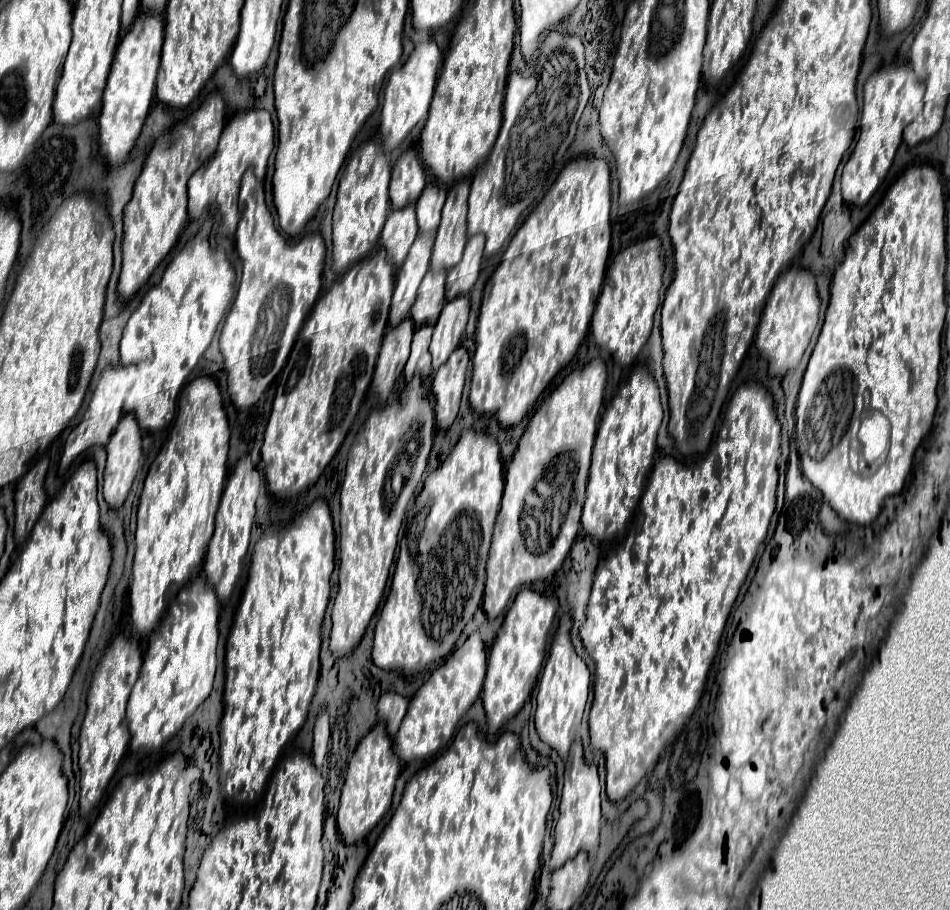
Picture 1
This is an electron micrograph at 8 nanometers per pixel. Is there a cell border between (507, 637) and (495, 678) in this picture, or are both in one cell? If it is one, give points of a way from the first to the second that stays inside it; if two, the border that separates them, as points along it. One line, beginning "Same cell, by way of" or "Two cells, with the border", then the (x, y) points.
Same cell, by way of (498, 659)

